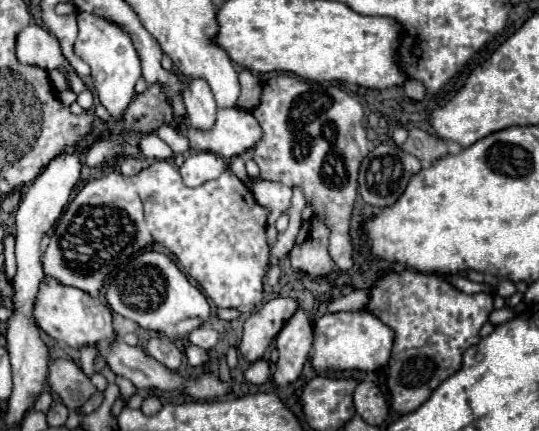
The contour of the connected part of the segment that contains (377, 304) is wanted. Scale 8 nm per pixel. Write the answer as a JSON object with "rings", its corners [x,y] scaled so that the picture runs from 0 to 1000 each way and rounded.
{"rings":[[[727,626],[690,659],[679,719],[735,775],[720,835],[724,942],[735,961],[761,961],[798,923],[820,882],[853,858],[857,821],[891,794],[891,761],[917,710],[909,682],[861,682],[809,636]]]}

